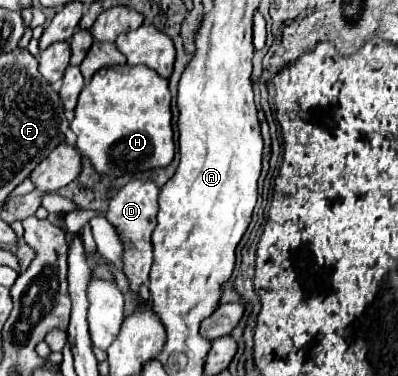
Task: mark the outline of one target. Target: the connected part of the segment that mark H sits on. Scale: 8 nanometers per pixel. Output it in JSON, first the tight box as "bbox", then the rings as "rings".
{"bbox":[71,65,175,177],"rings":[[[115,65],[97,71],[79,95],[71,129],[77,135],[75,147],[91,161],[99,175],[123,177],[167,167],[173,161],[175,149],[167,79],[139,65]]]}

